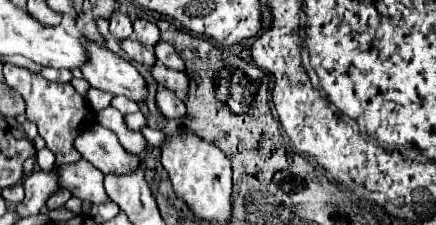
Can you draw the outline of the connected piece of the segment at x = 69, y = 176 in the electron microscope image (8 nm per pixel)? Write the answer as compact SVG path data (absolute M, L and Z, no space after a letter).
M85 159L63 165L59 169L61 173L61 187L69 189L75 197L89 201L93 205L99 203L109 203L109 195L105 195L105 185L103 185L103 173L97 171L91 163L85 163Z

